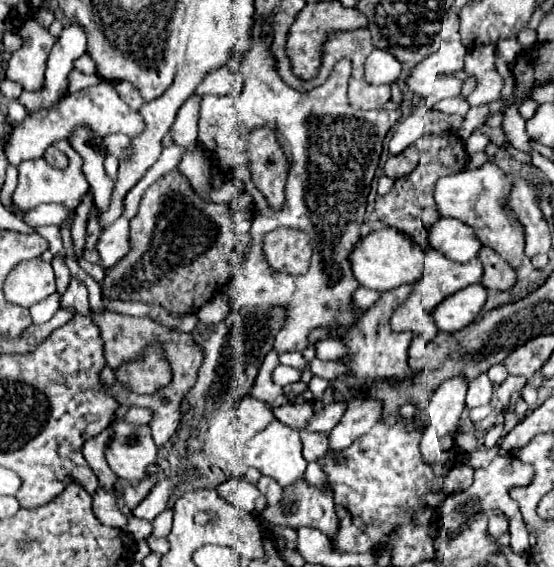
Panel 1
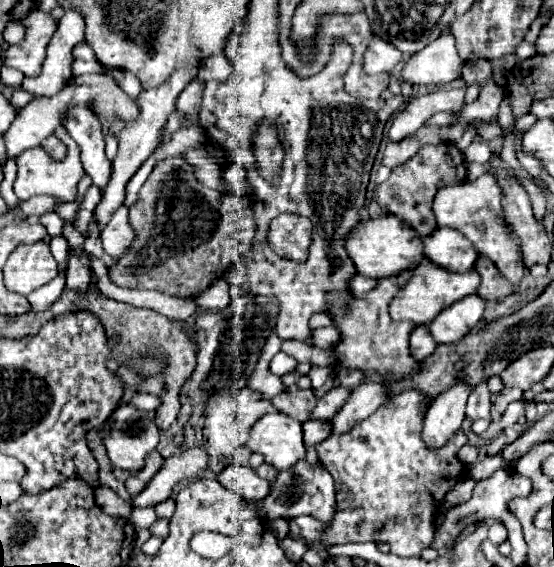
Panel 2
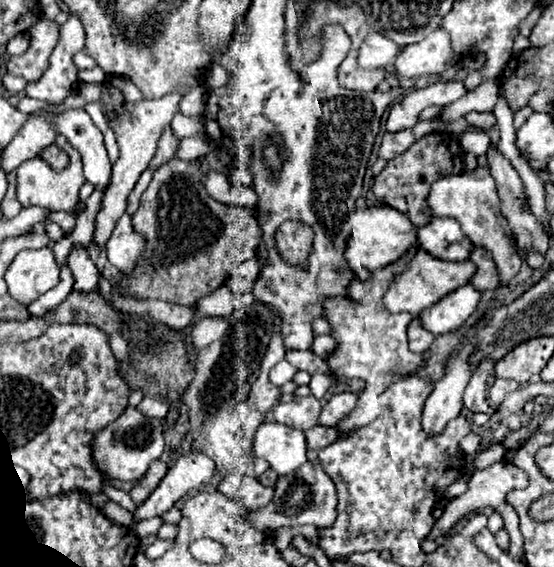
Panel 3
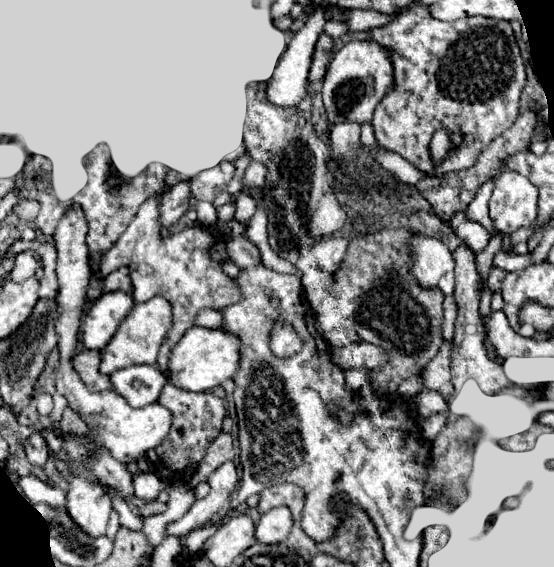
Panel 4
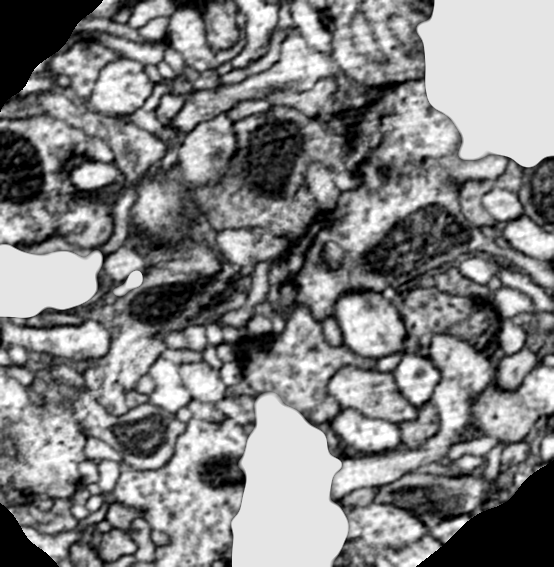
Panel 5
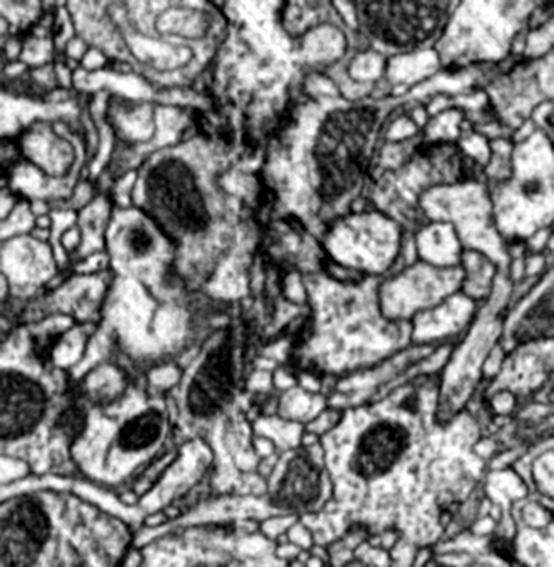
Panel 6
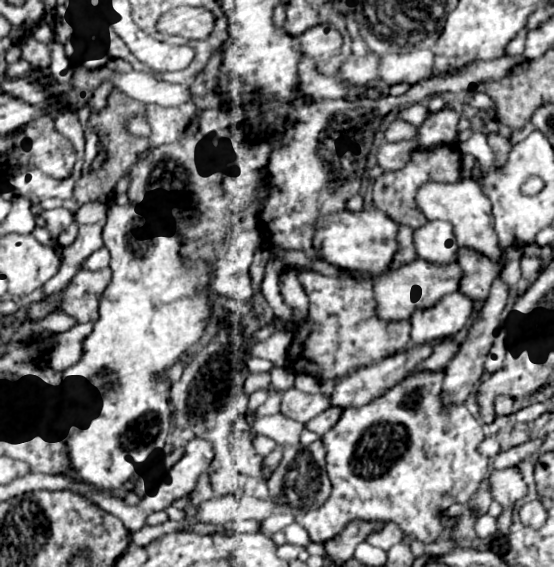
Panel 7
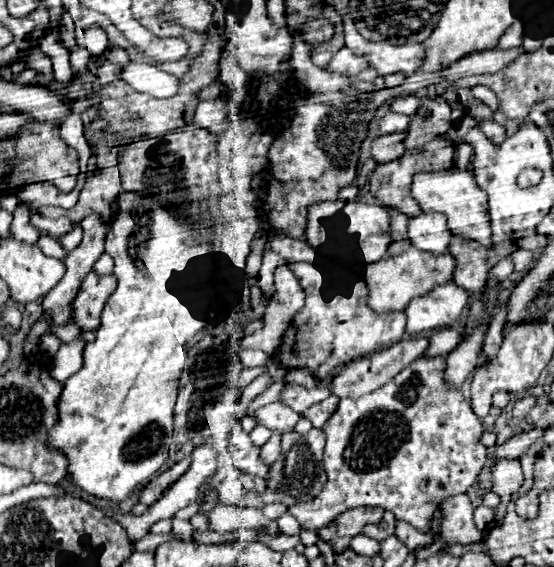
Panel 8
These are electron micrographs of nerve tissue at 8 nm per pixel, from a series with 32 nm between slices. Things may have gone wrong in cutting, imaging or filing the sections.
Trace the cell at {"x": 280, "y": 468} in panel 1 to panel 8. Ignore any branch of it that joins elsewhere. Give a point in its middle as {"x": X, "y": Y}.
{"x": 278, "y": 417}

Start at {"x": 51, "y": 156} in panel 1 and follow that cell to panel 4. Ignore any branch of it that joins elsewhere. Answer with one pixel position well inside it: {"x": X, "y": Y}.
{"x": 531, "y": 315}

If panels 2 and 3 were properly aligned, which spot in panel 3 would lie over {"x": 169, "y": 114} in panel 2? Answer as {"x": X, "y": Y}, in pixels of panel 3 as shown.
{"x": 172, "y": 123}

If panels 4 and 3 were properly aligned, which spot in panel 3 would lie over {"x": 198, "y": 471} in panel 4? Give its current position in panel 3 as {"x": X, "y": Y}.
{"x": 421, "y": 134}

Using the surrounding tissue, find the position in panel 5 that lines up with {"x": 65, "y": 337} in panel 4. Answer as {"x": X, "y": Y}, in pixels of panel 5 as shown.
{"x": 398, "y": 466}

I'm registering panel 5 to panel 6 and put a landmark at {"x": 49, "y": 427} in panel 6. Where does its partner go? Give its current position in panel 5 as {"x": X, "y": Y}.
{"x": 17, "y": 213}

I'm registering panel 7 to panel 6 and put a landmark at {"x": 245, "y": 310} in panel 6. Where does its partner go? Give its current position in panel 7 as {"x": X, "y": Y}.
{"x": 245, "y": 310}

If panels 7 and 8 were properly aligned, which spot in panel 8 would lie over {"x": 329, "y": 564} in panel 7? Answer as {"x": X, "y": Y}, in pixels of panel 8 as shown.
{"x": 325, "y": 555}

